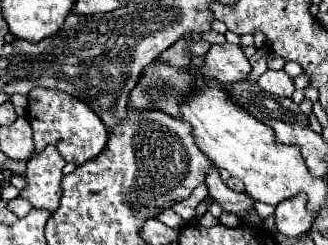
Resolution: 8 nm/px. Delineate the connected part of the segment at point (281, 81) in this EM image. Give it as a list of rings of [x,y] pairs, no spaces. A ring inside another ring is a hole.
[[[266,70],[260,78],[258,78],[258,84],[272,92],[272,94],[278,94],[278,96],[292,96],[294,92],[294,80],[284,72],[284,70]]]

